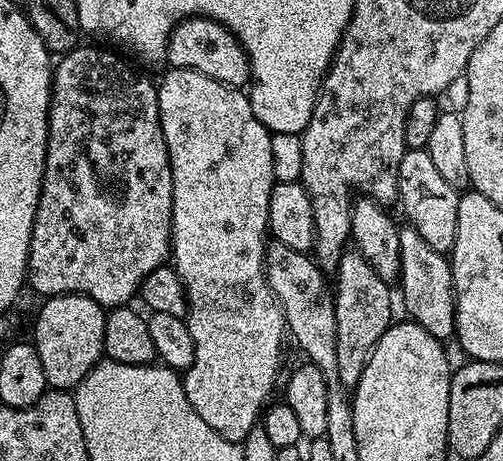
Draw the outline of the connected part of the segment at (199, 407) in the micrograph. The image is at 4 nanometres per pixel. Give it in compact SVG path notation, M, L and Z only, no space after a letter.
M168 69L168 74L163 79L158 79L159 92L159 119L161 120L161 132L165 136L165 144L169 152L169 164L173 172L173 216L171 217L171 253L170 261L173 269L179 274L183 282L183 289L187 291L188 311L185 315L187 331L195 342L195 355L191 365L182 375L185 396L189 396L189 404L193 404L193 412L213 428L225 440L230 442L242 442L247 439L249 432L256 429L265 407L268 405L267 397L279 378L279 365L283 362L283 337L288 337L287 318L276 300L274 292L267 283L265 263L267 260L267 248L269 245L269 196L275 187L275 173L273 172L273 144L272 133L257 116L251 107L251 99L242 89L234 86L226 86L209 76L201 76L201 72L192 70Z

